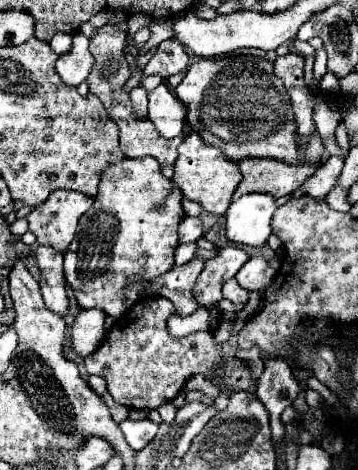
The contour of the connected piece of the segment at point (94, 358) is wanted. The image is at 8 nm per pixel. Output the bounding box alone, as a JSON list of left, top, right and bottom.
[86,297,224,409]

